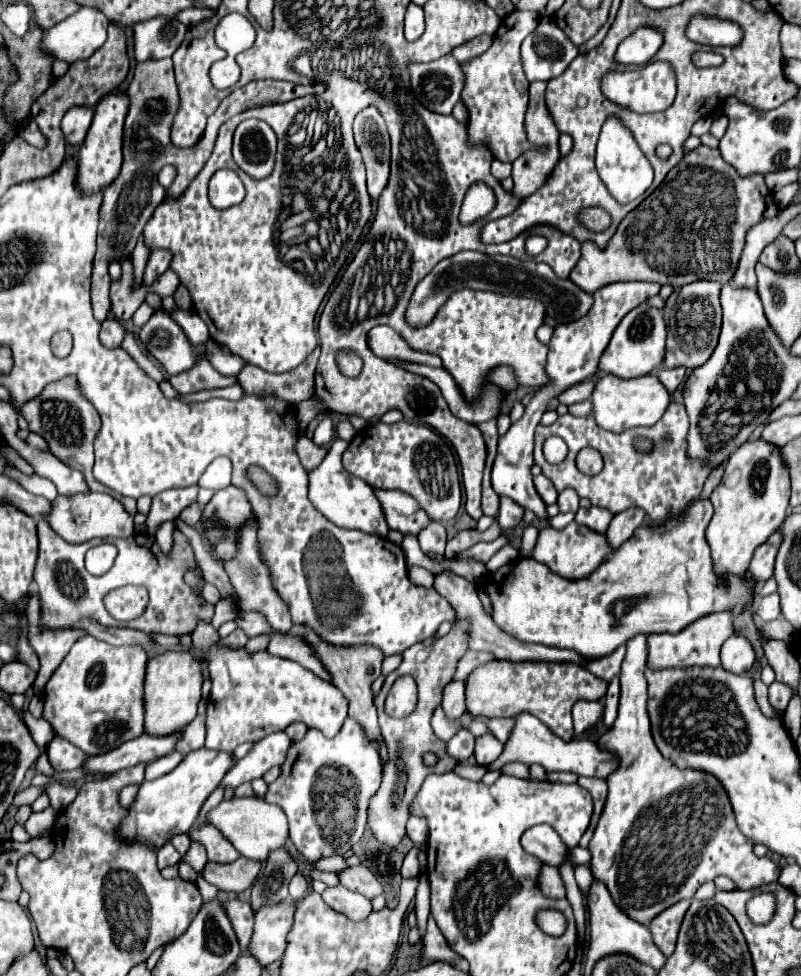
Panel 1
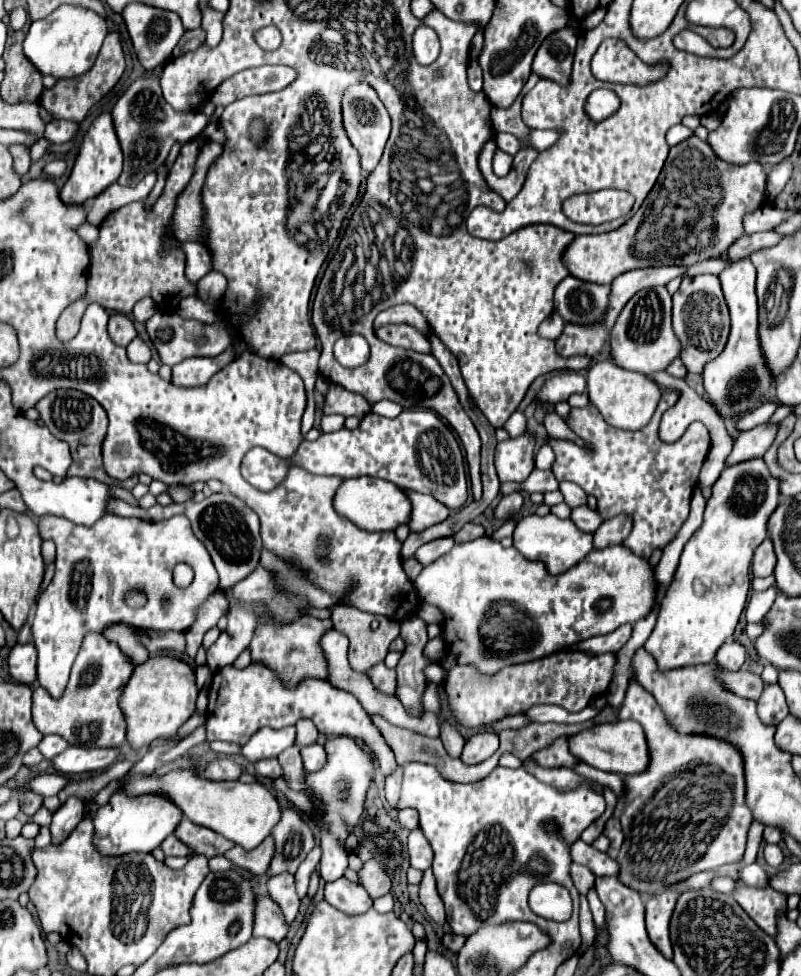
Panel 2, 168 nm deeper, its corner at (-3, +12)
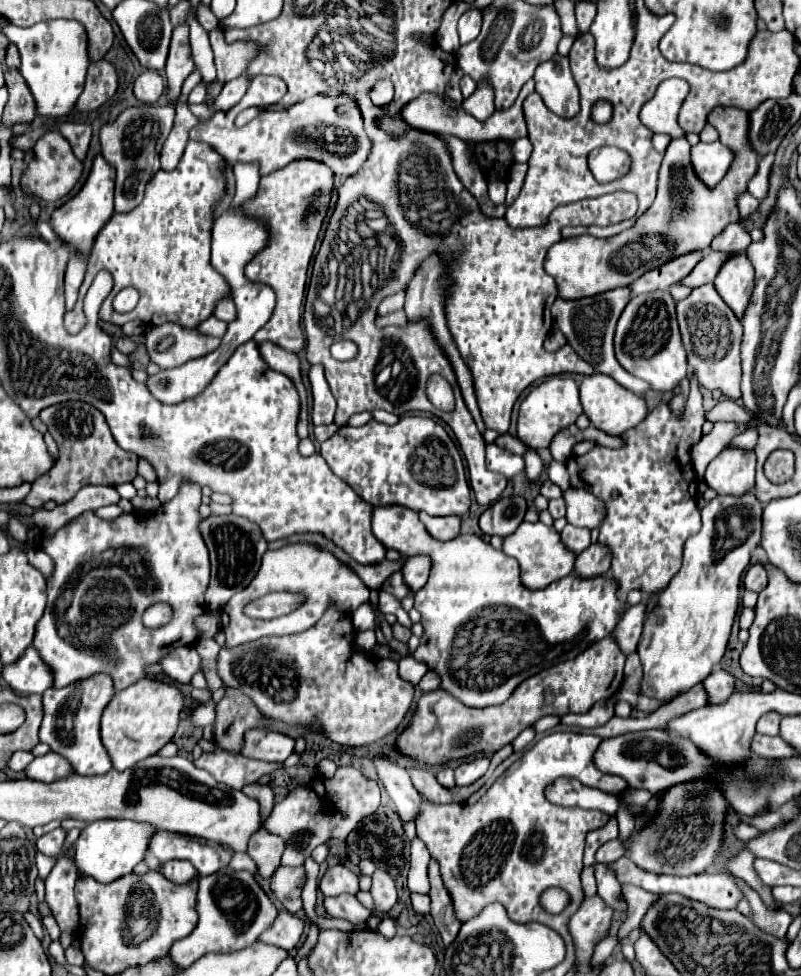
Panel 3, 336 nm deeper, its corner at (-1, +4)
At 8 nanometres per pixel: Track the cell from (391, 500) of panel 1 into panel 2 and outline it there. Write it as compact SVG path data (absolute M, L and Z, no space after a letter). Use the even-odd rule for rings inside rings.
M407 492L407 494L411 496L411 504L413 504L413 516L409 522L409 528L413 532L421 532L433 524L439 524L451 514L451 510L445 508L441 502L433 500L433 496L419 492Z

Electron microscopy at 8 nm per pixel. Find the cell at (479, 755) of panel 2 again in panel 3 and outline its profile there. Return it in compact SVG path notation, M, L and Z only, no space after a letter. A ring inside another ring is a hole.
M479 756L475 760L463 762L455 768L455 782L457 786L467 786L473 784L475 780L479 780L489 768L489 758L487 756Z

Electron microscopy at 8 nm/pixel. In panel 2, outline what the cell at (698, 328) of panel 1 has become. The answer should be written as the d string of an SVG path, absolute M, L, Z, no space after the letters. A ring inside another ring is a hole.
M713 274L685 276L681 288L673 294L673 330L683 344L681 360L693 374L703 374L707 362L715 360L727 344L731 322L729 310L721 292L719 278Z

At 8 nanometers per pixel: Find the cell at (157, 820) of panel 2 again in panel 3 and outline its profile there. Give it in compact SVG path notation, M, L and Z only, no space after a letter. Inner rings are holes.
M97 820L85 826L79 840L75 842L75 866L79 874L93 876L97 882L113 882L129 872L143 860L151 836L155 836L151 824L139 824L135 820Z

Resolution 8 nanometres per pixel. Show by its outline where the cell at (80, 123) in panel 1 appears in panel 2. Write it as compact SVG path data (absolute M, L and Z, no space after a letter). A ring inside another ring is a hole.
M53 120L45 126L43 138L49 140L51 144L63 144L75 136L77 128L79 128L79 124L71 122L71 120Z

